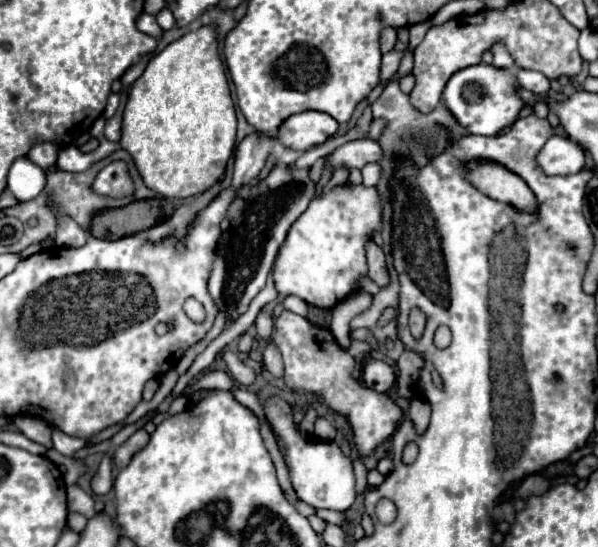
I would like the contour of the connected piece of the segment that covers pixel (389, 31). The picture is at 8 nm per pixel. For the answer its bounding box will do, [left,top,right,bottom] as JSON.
[381,28,397,52]

